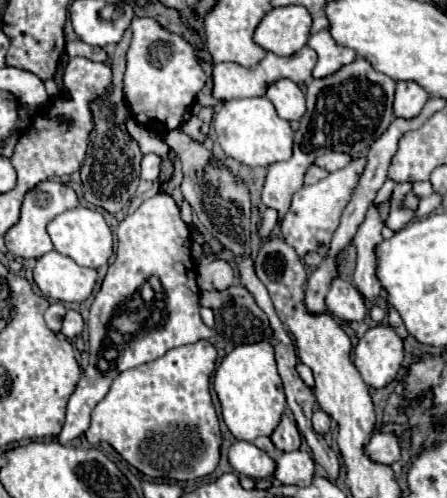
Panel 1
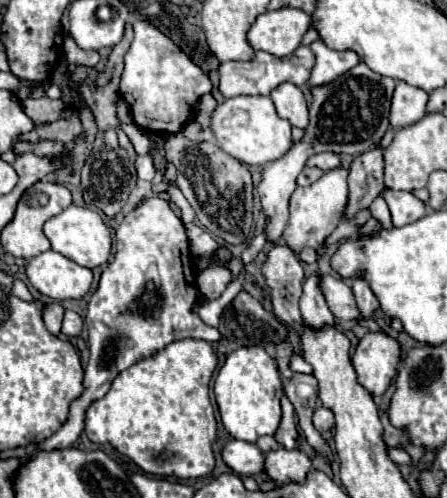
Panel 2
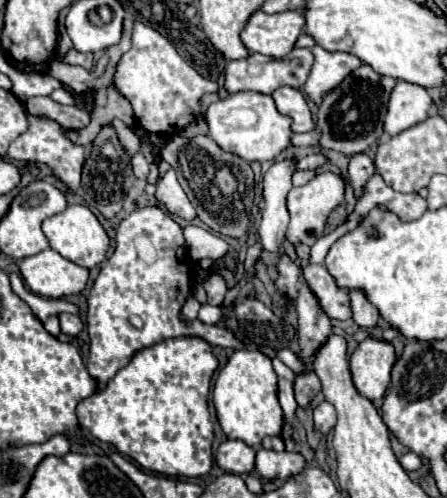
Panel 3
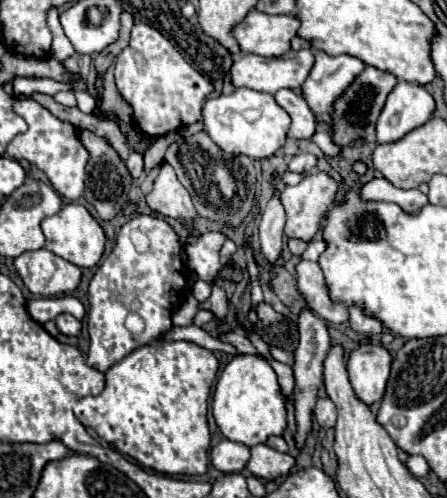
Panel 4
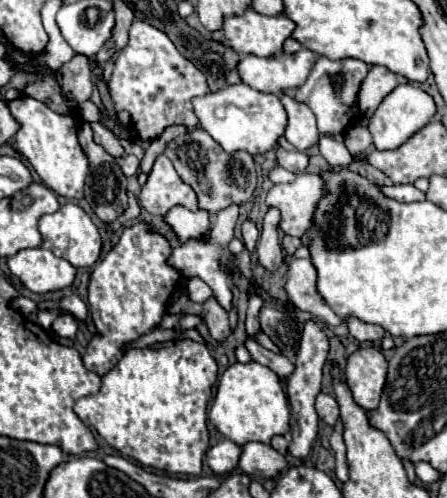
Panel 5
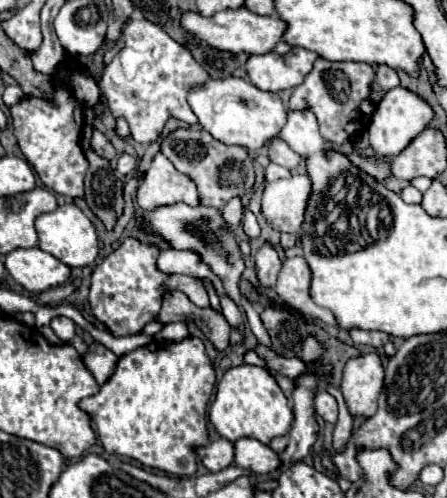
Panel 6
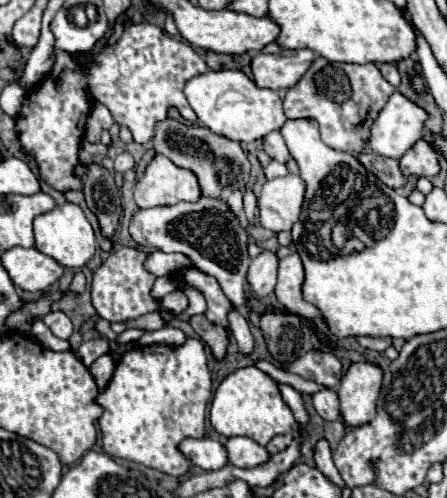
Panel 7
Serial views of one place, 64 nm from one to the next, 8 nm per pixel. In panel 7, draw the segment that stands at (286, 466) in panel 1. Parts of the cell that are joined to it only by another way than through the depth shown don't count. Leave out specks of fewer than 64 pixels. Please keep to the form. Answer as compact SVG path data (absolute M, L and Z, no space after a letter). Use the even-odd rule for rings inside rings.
M244 436L228 438L224 440L224 446L228 450L228 462L238 468L254 468L270 460L268 450L256 444L252 438L244 438Z

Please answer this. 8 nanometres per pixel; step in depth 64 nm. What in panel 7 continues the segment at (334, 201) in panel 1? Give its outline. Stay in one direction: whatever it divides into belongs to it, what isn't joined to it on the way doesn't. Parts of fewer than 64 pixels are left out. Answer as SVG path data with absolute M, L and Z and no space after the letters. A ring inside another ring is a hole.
M298 174L268 180L258 198L260 224L272 232L292 230L296 220L300 220L304 188L306 184Z

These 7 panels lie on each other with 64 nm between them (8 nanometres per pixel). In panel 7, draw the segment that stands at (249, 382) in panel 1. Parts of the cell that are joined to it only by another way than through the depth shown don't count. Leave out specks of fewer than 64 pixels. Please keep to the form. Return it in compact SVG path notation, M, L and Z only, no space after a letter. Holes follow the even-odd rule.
M246 366L234 370L220 382L212 400L210 422L216 428L216 432L220 432L226 438L248 436L258 444L266 446L274 436L290 434L296 424L296 418L284 402L278 384L256 366Z

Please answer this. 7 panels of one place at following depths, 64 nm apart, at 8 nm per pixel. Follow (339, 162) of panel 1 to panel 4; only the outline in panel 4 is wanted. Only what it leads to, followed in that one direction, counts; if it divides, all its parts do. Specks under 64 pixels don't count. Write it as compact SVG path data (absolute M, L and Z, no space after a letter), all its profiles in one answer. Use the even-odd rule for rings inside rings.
M300 154L300 156L294 156L294 158L292 158L292 162L288 164L288 168L290 168L292 172L302 172L302 174L306 174L306 172L314 170L316 164L318 164L318 158L316 158L314 154Z

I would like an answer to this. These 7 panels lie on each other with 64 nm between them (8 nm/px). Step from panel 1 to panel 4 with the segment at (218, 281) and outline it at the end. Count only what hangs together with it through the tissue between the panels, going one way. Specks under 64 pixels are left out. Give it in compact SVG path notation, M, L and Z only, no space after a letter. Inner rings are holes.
M212 284L212 294L204 304L200 304L200 308L212 310L216 318L224 318L228 312L228 298L226 298L224 288L220 284Z

